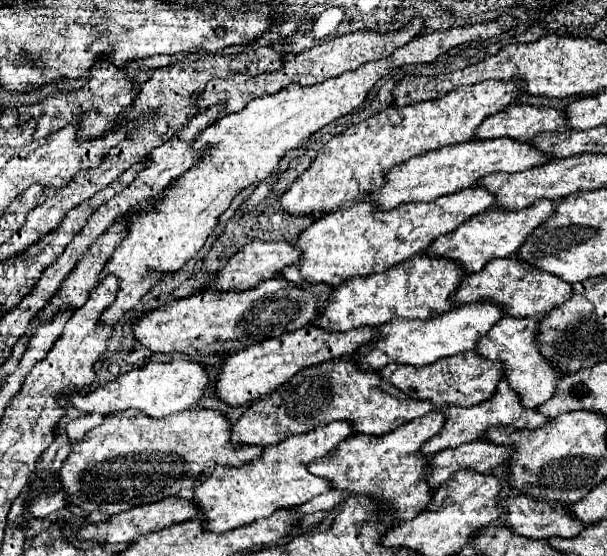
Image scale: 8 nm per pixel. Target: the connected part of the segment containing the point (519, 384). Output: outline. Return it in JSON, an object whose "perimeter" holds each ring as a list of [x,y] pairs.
{"perimeter":[[[505,316],[501,318],[477,344],[477,352],[489,360],[501,360],[505,364],[505,378],[509,380],[511,388],[521,394],[523,404],[529,408],[535,408],[543,402],[547,402],[555,388],[559,386],[559,380],[563,380],[563,372],[541,354],[539,350],[539,332],[541,320],[537,316],[527,316],[527,318],[515,318],[515,316]]]}

